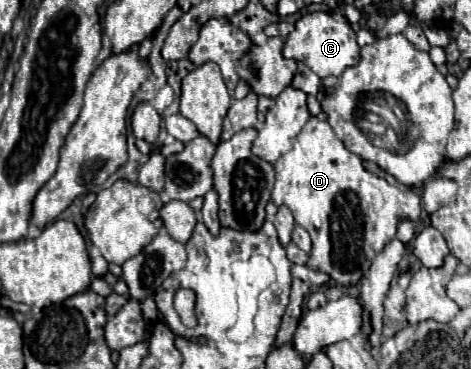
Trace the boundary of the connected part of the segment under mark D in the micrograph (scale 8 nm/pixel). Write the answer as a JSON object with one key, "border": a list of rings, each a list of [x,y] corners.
{"border":[[[311,116],[303,130],[295,136],[293,148],[275,162],[275,178],[277,180],[271,196],[273,202],[277,206],[289,206],[295,222],[311,234],[313,248],[309,252],[307,266],[329,274],[341,286],[355,286],[367,274],[375,254],[381,252],[383,246],[395,236],[397,222],[401,218],[419,220],[421,198],[415,192],[401,190],[379,178],[377,174],[369,172],[363,166],[363,160],[357,154],[349,152],[335,136],[329,122],[319,120],[315,116]]]}

